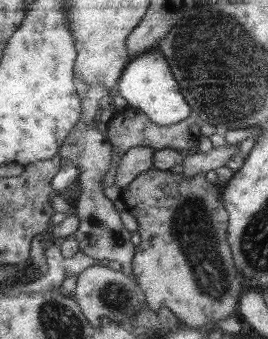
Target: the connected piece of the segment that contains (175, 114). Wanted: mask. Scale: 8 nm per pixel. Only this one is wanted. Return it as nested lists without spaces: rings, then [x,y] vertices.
[[[159,50],[144,53],[130,60],[122,71],[115,93],[126,99],[127,105],[138,108],[156,125],[174,125],[188,118],[191,107],[186,103],[180,86],[166,63],[166,57]]]

